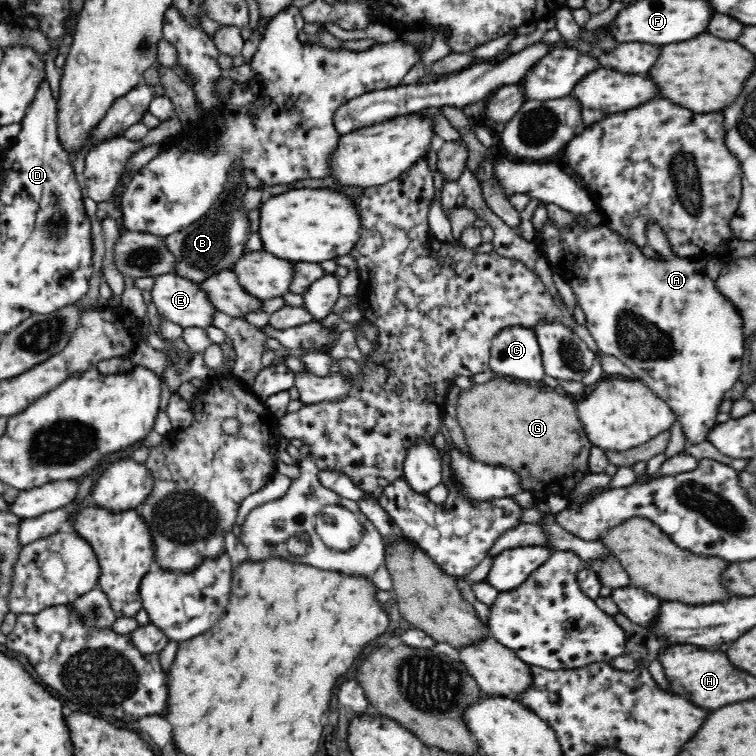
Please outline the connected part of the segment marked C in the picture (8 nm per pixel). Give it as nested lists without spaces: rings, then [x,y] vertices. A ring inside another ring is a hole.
[[[513,326],[492,340],[489,368],[498,375],[536,382],[544,378],[541,349],[534,329]]]

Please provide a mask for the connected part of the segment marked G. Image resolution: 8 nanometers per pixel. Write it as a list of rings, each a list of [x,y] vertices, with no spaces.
[[[498,377],[482,384],[474,383],[470,388],[462,389],[459,394],[457,407],[455,407],[457,419],[463,428],[463,433],[469,446],[469,452],[474,459],[480,460],[480,462],[486,462],[486,464],[504,464],[504,466],[512,467],[512,470],[514,470],[516,475],[520,477],[520,481],[522,481],[522,491],[528,490],[528,492],[531,492],[539,501],[549,496],[568,498],[570,491],[575,487],[576,483],[580,482],[586,474],[590,474],[588,456],[593,444],[587,437],[584,426],[580,424],[580,418],[578,418],[578,414],[576,414],[576,406],[574,406],[574,402],[572,402],[574,398],[564,398],[564,396],[560,396],[560,392],[541,392],[540,390],[536,390],[536,388],[538,387],[535,385],[517,384],[503,378],[498,379]]]

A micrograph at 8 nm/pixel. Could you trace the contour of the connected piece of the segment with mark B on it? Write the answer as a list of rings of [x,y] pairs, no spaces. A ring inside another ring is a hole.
[[[236,163],[228,171],[228,178],[223,184],[220,198],[204,218],[195,220],[188,228],[179,230],[164,237],[166,247],[176,256],[174,274],[188,277],[192,282],[201,283],[206,278],[220,271],[232,271],[250,238],[250,222],[243,206],[244,194],[249,189],[244,175],[240,173],[240,165]]]

